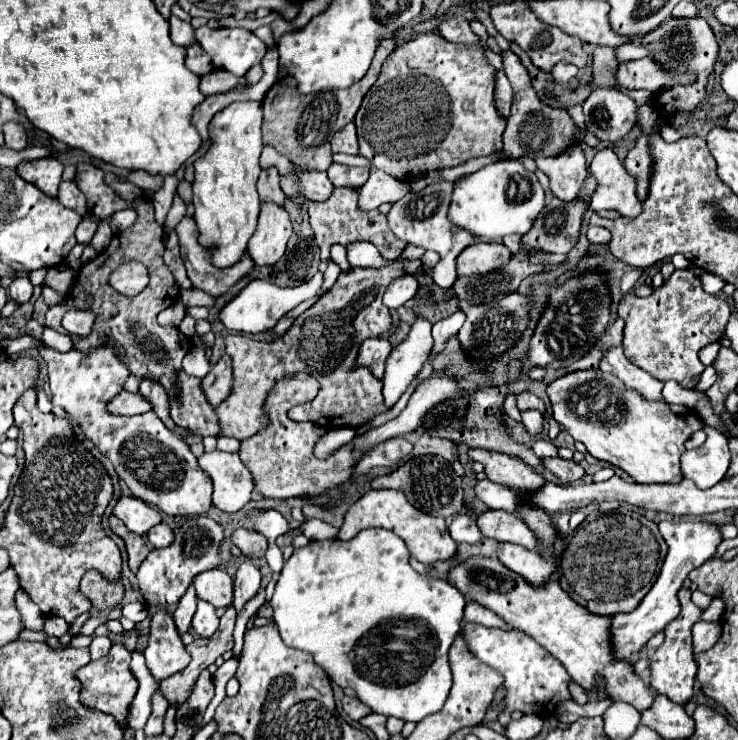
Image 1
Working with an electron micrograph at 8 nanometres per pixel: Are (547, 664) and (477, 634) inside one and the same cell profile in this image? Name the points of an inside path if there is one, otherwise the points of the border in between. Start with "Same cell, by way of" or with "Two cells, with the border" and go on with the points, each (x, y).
Same cell, by way of (508, 648)

